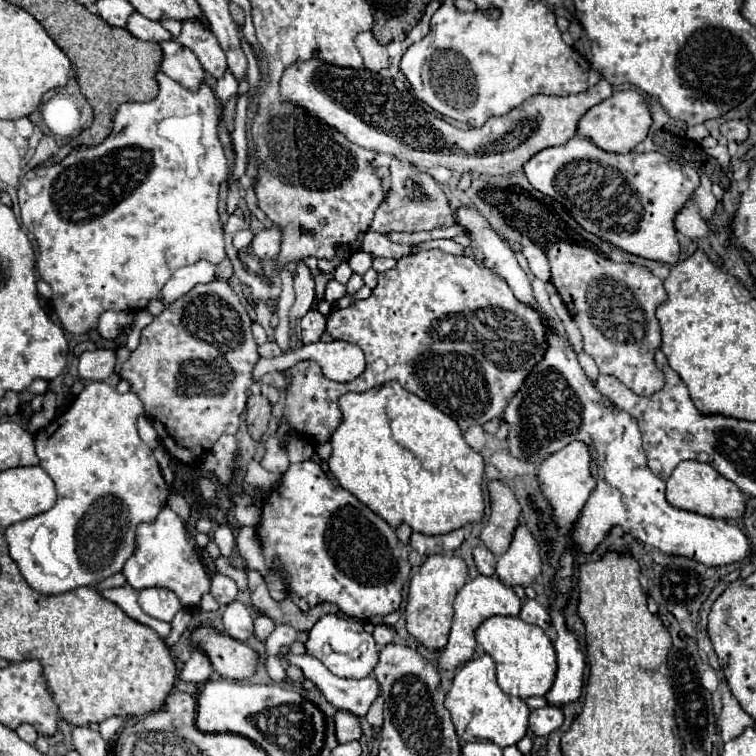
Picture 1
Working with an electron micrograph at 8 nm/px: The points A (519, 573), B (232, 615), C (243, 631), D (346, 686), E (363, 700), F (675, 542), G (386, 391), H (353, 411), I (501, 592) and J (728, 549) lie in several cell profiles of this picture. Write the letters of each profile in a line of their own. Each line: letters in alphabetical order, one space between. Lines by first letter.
A
B C
D E
F J
G H
I

